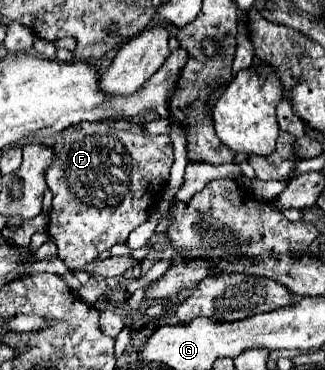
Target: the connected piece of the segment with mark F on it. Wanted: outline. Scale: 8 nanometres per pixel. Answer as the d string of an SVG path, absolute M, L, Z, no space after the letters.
M115 120L95 124L81 122L79 126L71 126L71 130L63 130L55 136L51 148L57 150L57 154L51 166L45 170L47 188L53 192L49 236L57 244L59 258L65 262L65 266L77 270L79 266L97 260L111 246L125 244L129 232L149 220L153 202L161 192L161 188L155 186L163 186L169 180L173 144L169 136L151 136L131 120Z

